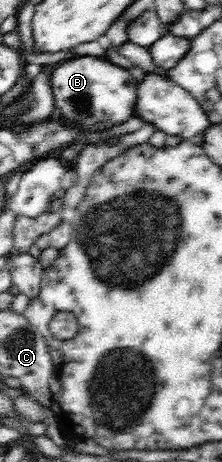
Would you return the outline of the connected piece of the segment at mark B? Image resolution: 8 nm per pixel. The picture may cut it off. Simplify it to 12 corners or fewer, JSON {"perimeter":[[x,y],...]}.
{"perimeter":[[96,56],[56,64],[56,118],[82,137],[137,116],[138,80]]}

